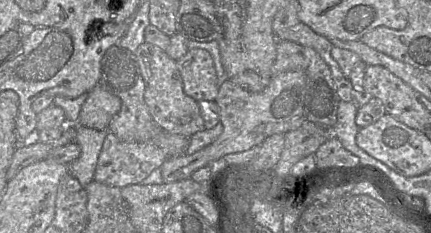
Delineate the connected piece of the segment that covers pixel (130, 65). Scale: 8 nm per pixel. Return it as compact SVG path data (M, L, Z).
M120 45L111 46L101 60L101 71L97 86L101 86L121 99L121 109L108 126L108 131L125 142L152 143L160 148L167 159L186 152L189 138L171 134L157 125L144 100L145 84L133 52Z

